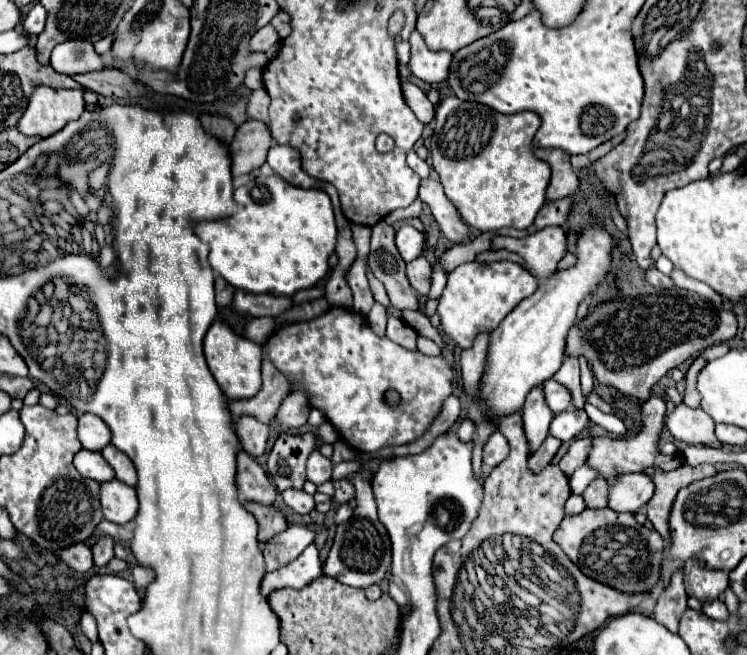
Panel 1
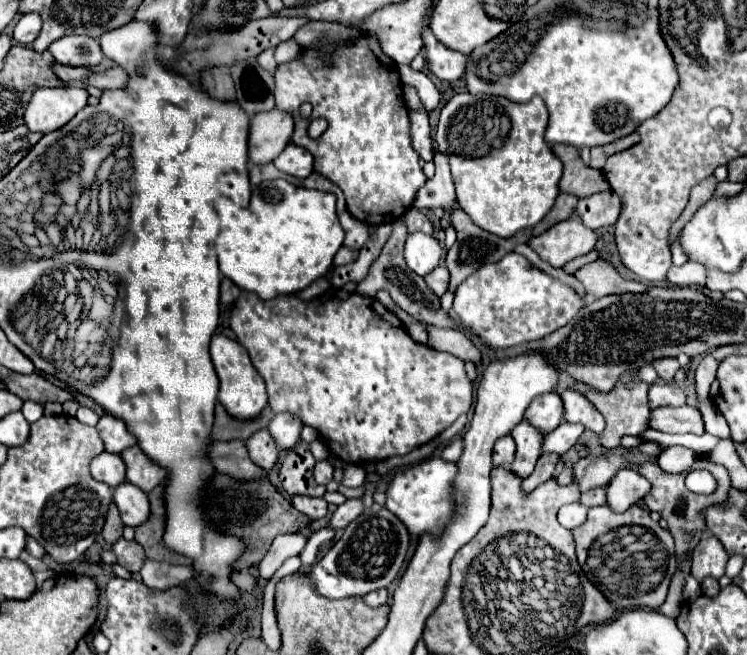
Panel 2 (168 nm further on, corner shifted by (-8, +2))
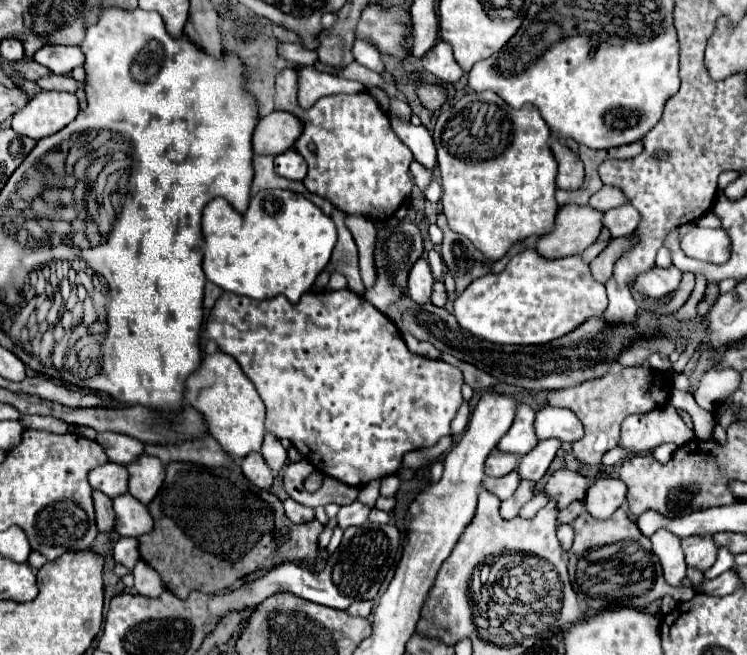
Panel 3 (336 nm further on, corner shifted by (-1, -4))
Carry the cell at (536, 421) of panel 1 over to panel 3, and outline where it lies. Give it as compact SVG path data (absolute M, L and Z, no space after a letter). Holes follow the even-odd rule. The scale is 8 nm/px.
M514 469L504 477L484 477L482 487L498 495L500 499L508 499L518 489L518 483L520 483L520 475L518 475L518 469Z

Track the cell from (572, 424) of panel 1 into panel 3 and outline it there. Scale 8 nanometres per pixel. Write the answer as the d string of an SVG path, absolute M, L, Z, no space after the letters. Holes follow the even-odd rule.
M546 439L540 441L530 453L526 453L520 459L520 479L532 479L532 481L540 481L544 477L544 473L548 471L552 459L556 457L558 449L562 447L560 439Z

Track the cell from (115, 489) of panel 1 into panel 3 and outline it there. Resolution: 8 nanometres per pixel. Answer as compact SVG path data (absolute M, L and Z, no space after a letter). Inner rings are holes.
M130 493L118 495L112 499L114 511L116 511L116 533L122 537L140 537L146 531L152 531L152 519L138 499L134 499Z

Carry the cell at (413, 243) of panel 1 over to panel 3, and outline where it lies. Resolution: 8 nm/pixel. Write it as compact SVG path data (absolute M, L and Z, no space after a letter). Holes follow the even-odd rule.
M420 257L410 273L408 273L408 293L410 297L416 301L416 303L426 303L430 301L430 291L432 291L432 283L434 283L434 277L432 277L432 271L430 271L430 265L424 257Z

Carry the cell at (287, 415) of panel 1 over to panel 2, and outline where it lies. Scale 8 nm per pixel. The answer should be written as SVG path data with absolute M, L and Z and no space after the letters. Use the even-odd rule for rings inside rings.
M277 413L271 417L267 429L269 429L271 437L275 439L275 443L279 445L279 449L289 451L299 443L299 433L301 433L303 425L295 415Z

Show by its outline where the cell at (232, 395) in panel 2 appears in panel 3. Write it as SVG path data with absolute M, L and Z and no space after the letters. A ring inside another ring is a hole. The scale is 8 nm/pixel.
M216 351L212 355L204 355L202 367L188 379L184 397L206 417L212 437L228 455L232 455L234 459L242 459L250 451L260 449L264 437L264 403L256 387L244 375L242 367L234 363L228 353Z

